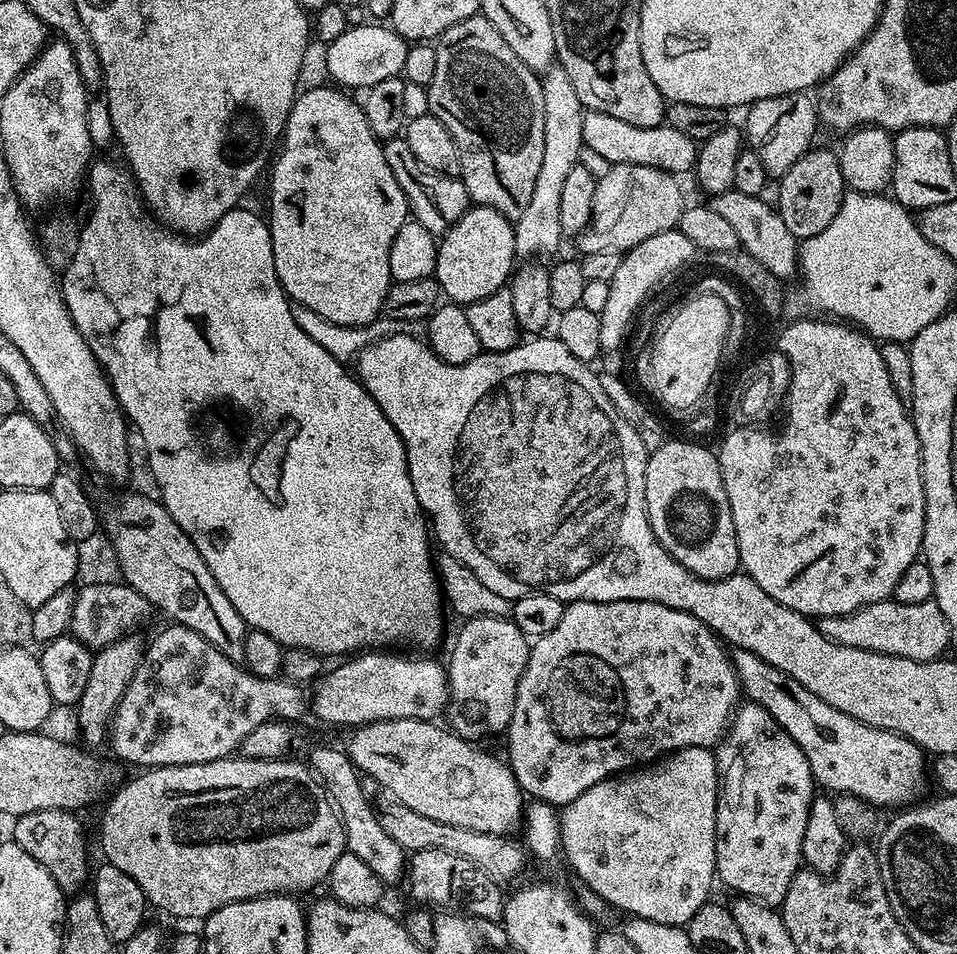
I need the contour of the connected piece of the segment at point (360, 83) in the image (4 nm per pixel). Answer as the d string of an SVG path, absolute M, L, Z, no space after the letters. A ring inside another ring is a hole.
M376 22L368 23L372 24L351 25L334 42L325 47L326 68L335 79L333 81L341 87L364 90L382 80L399 77L404 71L409 43L390 26L378 26L376 24L379 23Z

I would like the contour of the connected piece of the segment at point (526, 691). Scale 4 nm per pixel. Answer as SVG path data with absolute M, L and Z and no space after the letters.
M573 600L565 607L562 622L558 622L558 626L550 630L550 634L535 637L534 643L528 649L526 670L518 682L518 694L514 698L514 714L510 718L506 733L506 739L508 739L506 763L512 768L513 776L517 779L517 784L525 797L541 804L563 806L574 802L578 794L586 794L590 786L610 776L655 761L669 752L678 751L679 748L715 749L741 700L740 680L732 665L729 649L715 632L689 612L674 610L670 606L662 606L658 602L645 600L619 600L618 602Z

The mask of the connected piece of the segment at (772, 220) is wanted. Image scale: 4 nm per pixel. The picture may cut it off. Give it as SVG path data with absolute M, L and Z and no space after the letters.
M735 190L717 192L711 197L710 206L730 226L734 226L734 234L738 234L740 248L750 253L770 274L774 274L781 282L788 282L792 275L797 275L800 262L800 249L794 234L790 234L786 222L782 222L779 211L771 203L770 205L760 196L742 194Z

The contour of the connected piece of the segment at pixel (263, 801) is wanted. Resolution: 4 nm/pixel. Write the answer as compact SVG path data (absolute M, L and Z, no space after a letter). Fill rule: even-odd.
M225 758L206 762L205 764L167 764L164 768L149 768L141 771L141 776L125 779L111 793L108 805L104 808L104 817L100 820L100 848L104 851L103 859L109 864L118 866L122 874L130 874L138 886L142 886L142 894L149 905L161 908L180 920L197 920L203 922L210 914L222 910L222 906L230 906L234 902L253 900L259 896L277 894L301 894L315 884L323 885L330 874L330 866L338 862L338 858L346 851L344 827L336 813L336 806L328 798L319 776L308 767L293 758L278 760L245 760L243 758Z

